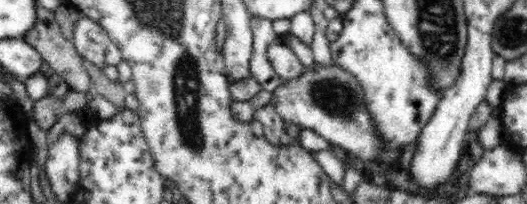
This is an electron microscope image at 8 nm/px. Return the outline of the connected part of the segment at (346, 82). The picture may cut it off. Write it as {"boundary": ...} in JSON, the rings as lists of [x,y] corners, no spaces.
{"boundary":[[[333,61],[331,66],[317,63],[315,72],[305,69],[298,77],[282,80],[271,93],[271,106],[286,123],[293,123],[302,129],[311,129],[330,142],[340,146],[360,163],[377,160],[381,154],[383,141],[376,134],[371,113],[365,104],[365,91],[357,84],[357,79],[347,70],[342,70]]]}

